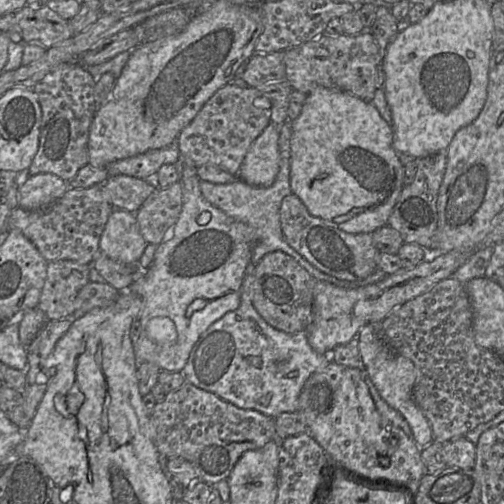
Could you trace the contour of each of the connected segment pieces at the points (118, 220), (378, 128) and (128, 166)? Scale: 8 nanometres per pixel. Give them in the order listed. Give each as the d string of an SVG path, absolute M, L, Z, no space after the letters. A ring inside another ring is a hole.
M114 209L102 232L99 252L114 261L137 265L146 245L135 213Z
M318 86L307 96L299 116L289 121L290 188L305 205L308 213L335 224L350 233L372 233L387 225L388 218L404 187L404 167L392 146L392 127L369 101L350 93Z
M176 142L161 149L152 149L133 157L109 163L105 168L109 176L125 175L153 180L162 165L175 164L180 156Z

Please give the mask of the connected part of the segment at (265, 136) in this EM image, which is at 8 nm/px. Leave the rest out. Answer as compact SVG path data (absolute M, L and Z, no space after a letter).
M269 123L250 145L237 174L255 187L269 187L279 171L279 126Z

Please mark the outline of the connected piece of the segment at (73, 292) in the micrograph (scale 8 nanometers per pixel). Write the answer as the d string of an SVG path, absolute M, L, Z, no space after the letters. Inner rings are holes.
M57 260L48 263L45 283L37 305L44 312L48 321L59 320L74 313L77 295L90 281L89 270L89 264L70 260Z

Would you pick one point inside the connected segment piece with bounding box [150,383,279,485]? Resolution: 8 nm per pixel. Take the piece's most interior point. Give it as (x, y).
(212, 434)

